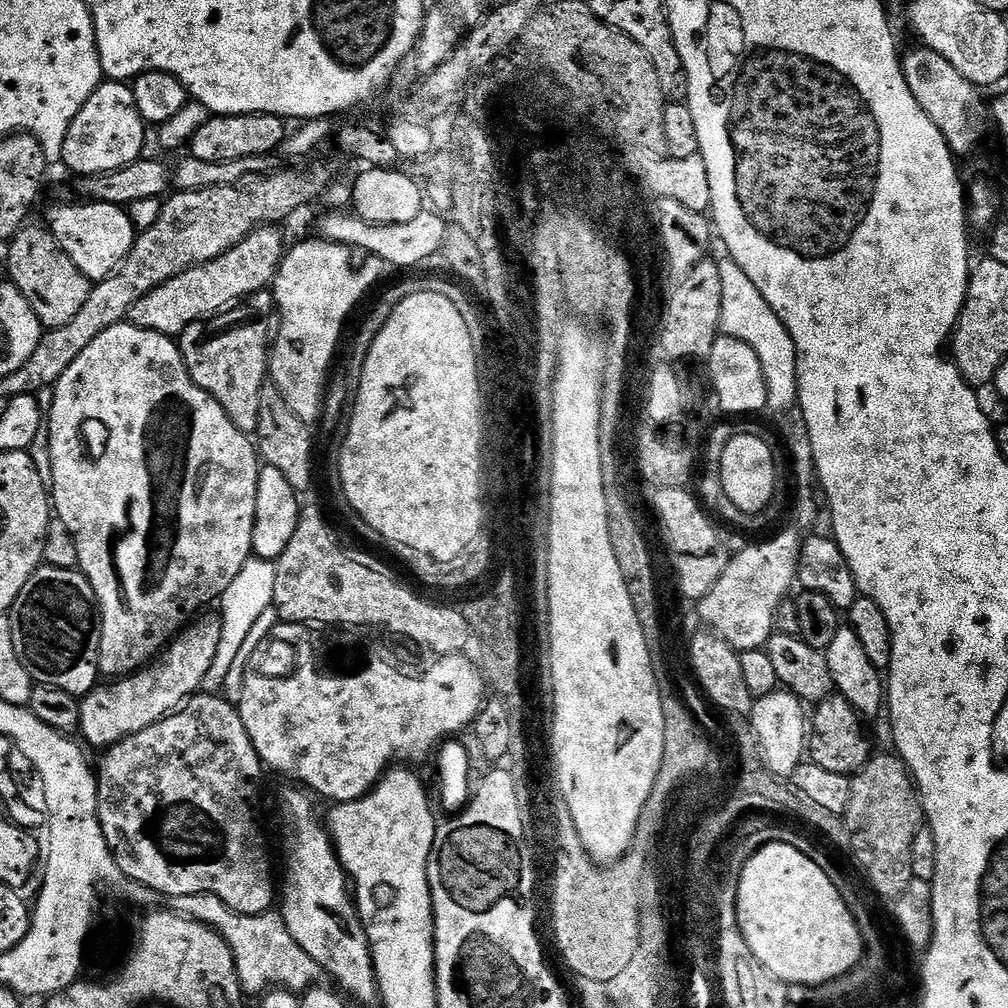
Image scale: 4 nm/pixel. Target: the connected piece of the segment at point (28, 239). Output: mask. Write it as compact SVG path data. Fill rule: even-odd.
M21 227L12 237L8 248L8 276L7 279L26 298L26 302L34 310L45 329L66 327L74 318L89 294L93 285L87 276L70 262L70 254L58 246L47 227Z

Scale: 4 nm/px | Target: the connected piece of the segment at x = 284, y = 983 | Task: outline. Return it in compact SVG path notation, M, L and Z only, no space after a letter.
M206 894L169 896L166 904L173 912L210 925L223 937L234 956L236 974L245 995L258 996L273 986L302 994L323 981L323 968L298 946L279 911L242 915L231 911L216 895Z

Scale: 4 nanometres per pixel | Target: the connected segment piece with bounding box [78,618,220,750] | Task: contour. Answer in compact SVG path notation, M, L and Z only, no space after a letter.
M201 619L196 622L196 632L172 652L168 668L160 668L160 672L152 672L152 676L140 676L140 680L132 678L132 684L124 683L124 688L116 688L116 692L103 692L100 686L93 688L80 700L79 735L84 735L94 747L104 750L175 711L190 696L201 691L204 675L210 670L210 662L214 662L219 641L219 619Z

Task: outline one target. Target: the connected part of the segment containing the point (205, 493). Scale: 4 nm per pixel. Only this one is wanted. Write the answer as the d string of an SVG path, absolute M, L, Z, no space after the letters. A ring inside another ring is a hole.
M121 322L112 324L104 332L98 334L96 338L66 368L65 372L57 378L54 383L52 392L52 409L46 412L46 432L48 428L48 468L52 471L52 480L50 476L50 504L54 509L55 515L62 522L66 522L66 530L70 530L70 534L74 538L74 542L78 546L78 568L83 572L84 576L90 582L92 594L98 609L98 655L96 656L96 667L101 677L106 678L123 678L136 673L141 668L151 664L161 655L168 647L173 639L169 632L156 632L156 628L174 628L178 633L193 619L191 617L199 610L203 604L219 601L220 595L226 590L226 586L230 586L230 582L234 582L236 572L242 568L247 560L253 555L252 550L252 531L254 530L254 522L256 521L256 483L260 477L261 461L258 459L258 449L250 439L249 433L238 430L238 426L234 426L234 422L230 422L230 418L220 411L218 402L210 394L205 392L196 385L190 378L187 368L184 366L184 356L180 353L177 341L171 336L164 336L161 332L154 330L146 330L140 328L136 324ZM144 436L164 436L164 452L155 452L148 445L148 440Z

